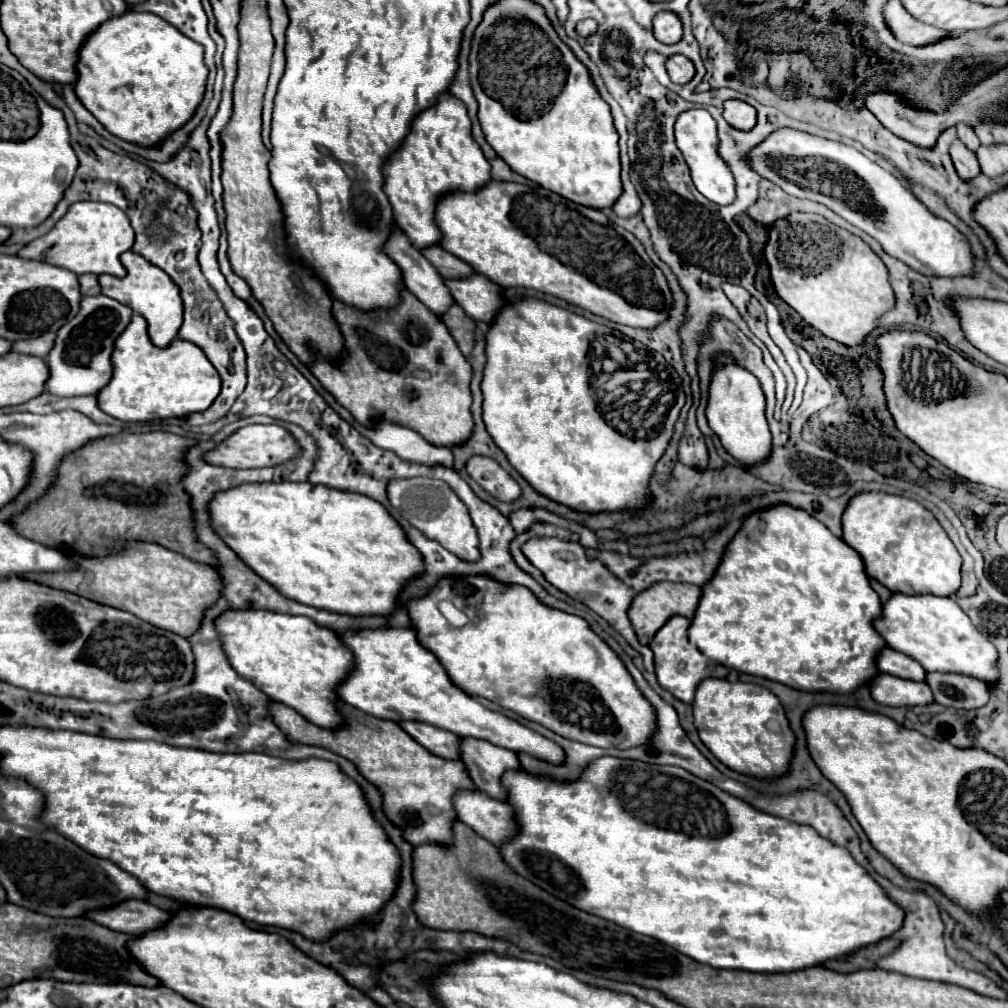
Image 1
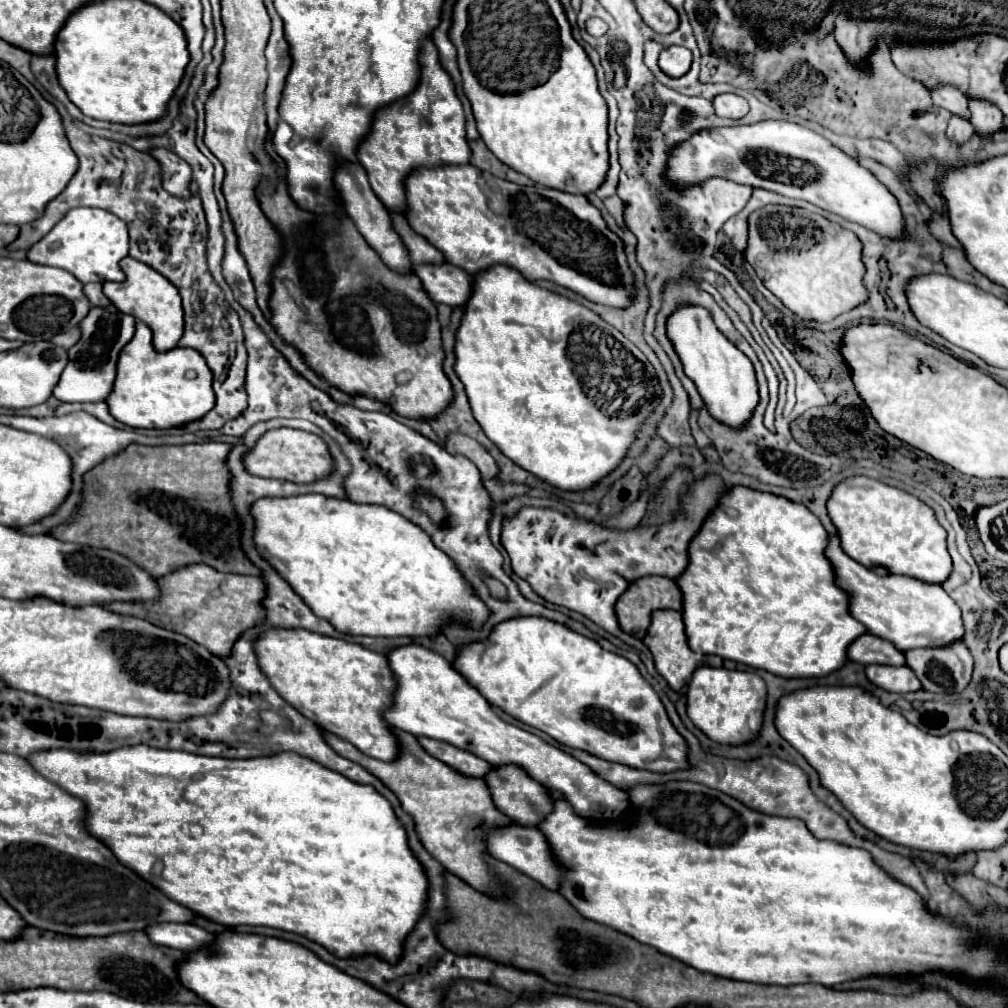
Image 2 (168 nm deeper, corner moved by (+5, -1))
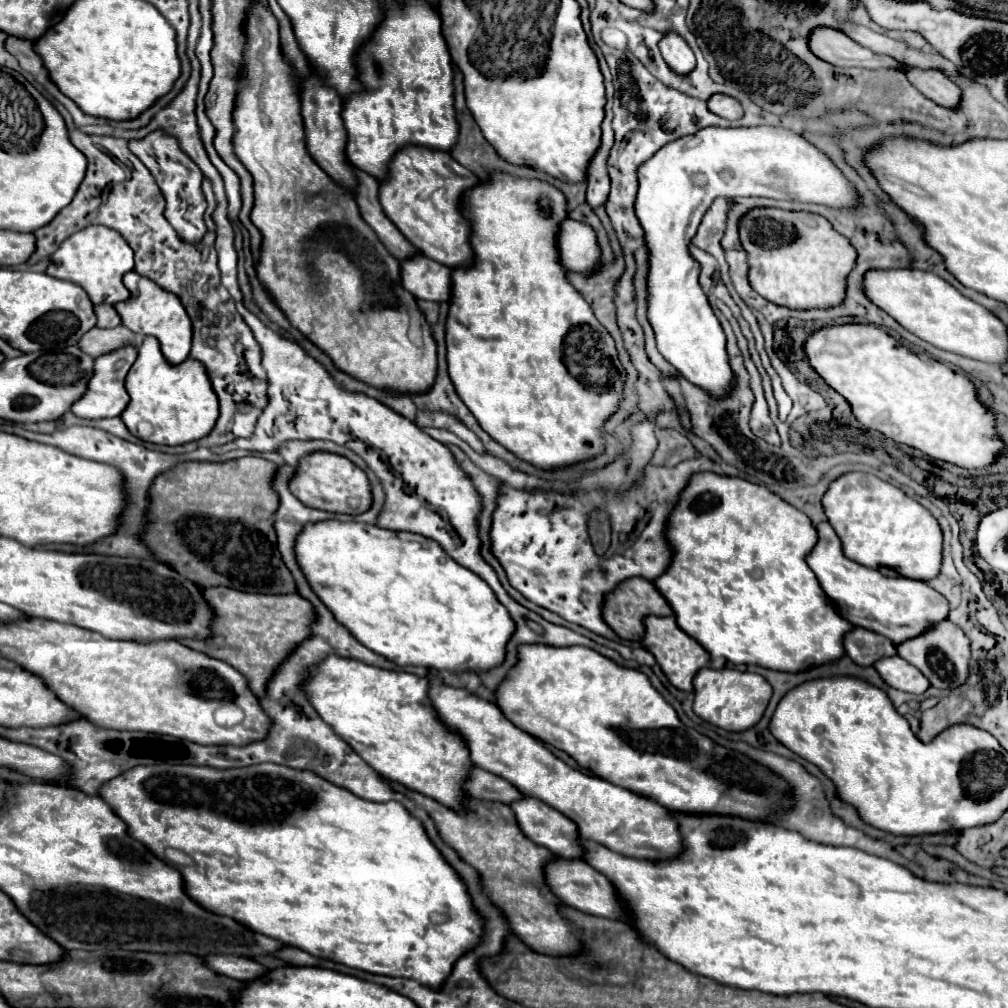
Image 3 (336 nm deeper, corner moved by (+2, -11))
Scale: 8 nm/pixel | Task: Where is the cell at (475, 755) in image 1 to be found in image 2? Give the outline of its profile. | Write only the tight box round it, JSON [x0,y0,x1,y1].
[485,766,553,826]

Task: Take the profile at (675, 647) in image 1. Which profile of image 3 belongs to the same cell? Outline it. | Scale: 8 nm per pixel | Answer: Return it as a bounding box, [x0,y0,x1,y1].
[642,616,708,692]

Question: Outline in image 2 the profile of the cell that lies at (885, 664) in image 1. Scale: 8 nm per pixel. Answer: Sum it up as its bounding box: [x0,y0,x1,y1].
[847,634,905,666]

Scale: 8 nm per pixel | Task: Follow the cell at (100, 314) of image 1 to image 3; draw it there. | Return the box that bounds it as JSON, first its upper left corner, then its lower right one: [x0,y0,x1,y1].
[72,346,136,418]

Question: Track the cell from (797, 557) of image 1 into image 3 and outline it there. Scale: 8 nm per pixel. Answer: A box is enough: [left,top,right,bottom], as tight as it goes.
[654,472,854,674]

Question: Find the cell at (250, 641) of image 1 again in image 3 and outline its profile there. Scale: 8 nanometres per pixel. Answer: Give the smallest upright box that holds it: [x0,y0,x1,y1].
[300,654,474,808]

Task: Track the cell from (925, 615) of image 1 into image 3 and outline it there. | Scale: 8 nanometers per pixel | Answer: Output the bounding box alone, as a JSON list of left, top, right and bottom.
[806,522,950,646]

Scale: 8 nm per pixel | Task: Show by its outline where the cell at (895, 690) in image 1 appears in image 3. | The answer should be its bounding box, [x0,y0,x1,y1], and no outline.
[874,656,930,694]

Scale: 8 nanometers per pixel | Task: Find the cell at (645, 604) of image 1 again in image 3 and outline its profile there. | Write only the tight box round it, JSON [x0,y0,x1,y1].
[604,578,674,642]

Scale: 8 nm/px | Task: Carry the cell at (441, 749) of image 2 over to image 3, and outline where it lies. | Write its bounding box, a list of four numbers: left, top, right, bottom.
[462,768,520,804]

